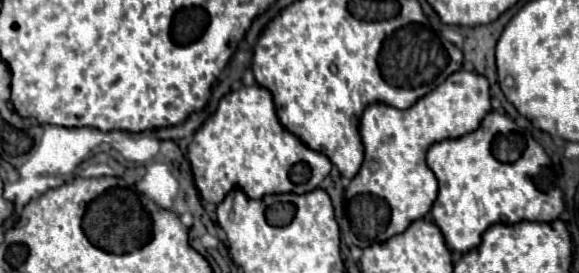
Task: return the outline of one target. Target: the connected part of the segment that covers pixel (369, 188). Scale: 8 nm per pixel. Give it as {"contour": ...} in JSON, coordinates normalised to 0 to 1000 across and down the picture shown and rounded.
{"contour":[[[813,260],[775,275],[755,326],[699,407],[661,377],[637,385],[623,429],[630,590],[596,707],[599,788],[617,868],[661,890],[696,853],[713,810],[731,802],[755,729],[755,656],[734,597],[741,531],[820,480],[845,407],[845,297]]]}

